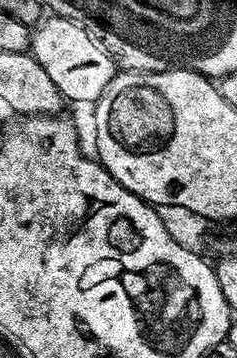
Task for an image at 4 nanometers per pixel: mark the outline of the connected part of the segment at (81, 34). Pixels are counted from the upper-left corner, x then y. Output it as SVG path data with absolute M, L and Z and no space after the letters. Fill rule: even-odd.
M49 17L37 24L31 35L31 53L39 65L47 69L47 77L55 81L55 89L59 89L62 100L69 102L70 99L73 103L96 104L119 70L114 59L89 36L87 29L60 17Z

